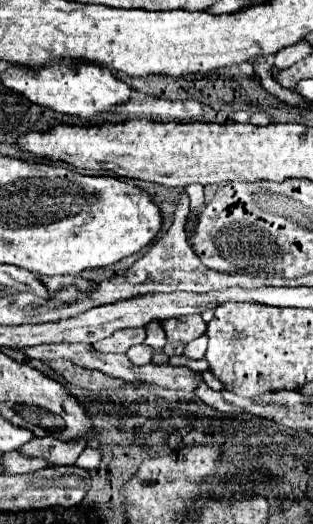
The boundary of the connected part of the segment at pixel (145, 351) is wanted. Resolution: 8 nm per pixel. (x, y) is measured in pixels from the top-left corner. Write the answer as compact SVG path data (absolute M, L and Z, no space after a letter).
M137 344L137 346L133 346L127 352L129 360L135 362L135 364L149 364L151 358L153 358L153 354L155 354L155 350L151 346L147 346L147 344Z

